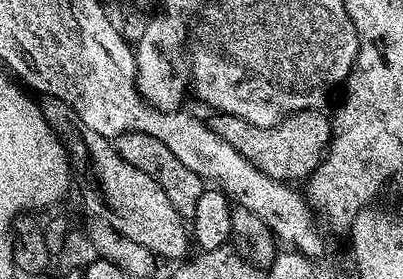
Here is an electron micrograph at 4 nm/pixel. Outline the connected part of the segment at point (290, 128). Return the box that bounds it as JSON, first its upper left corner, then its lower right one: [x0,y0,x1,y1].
[208,110,332,181]

